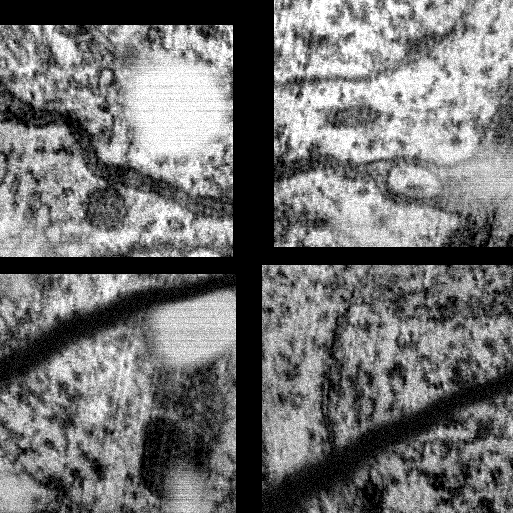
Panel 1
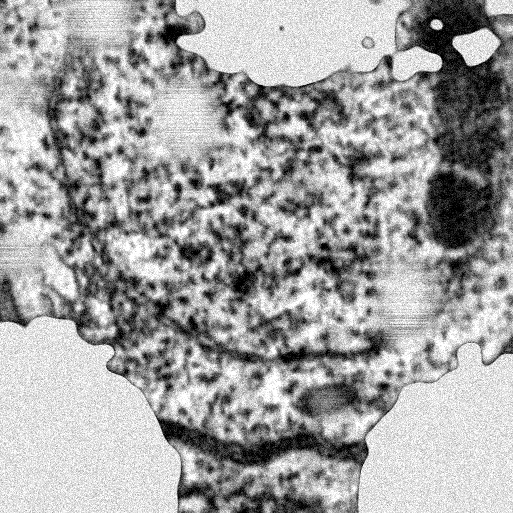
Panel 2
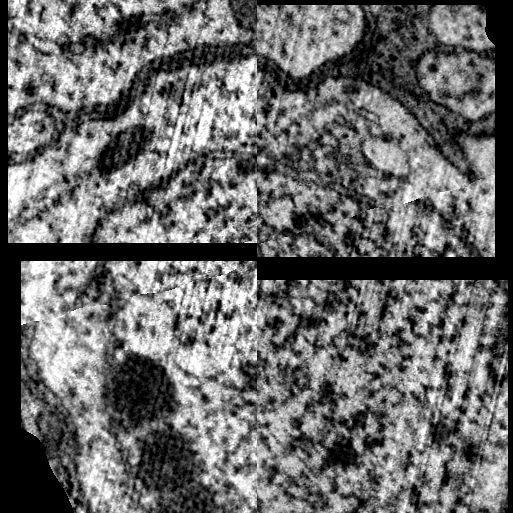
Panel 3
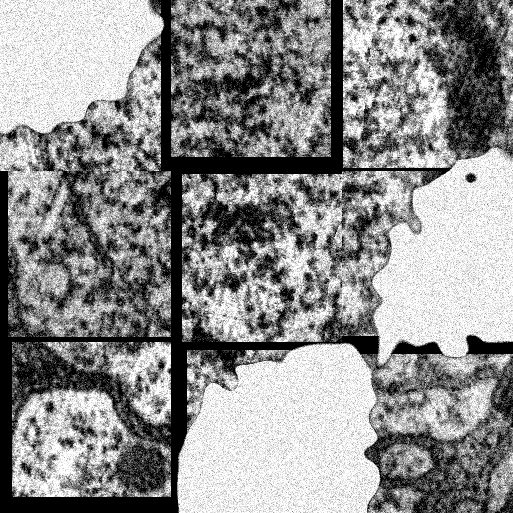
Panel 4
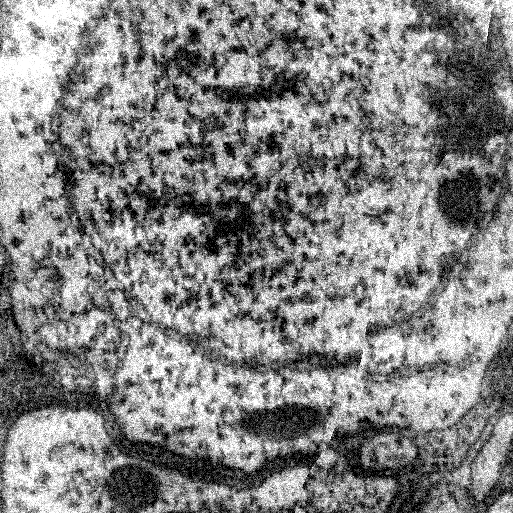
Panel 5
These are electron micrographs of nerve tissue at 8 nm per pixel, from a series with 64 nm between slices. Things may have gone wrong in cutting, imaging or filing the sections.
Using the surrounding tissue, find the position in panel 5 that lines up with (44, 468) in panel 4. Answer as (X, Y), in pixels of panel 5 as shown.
(33, 482)

